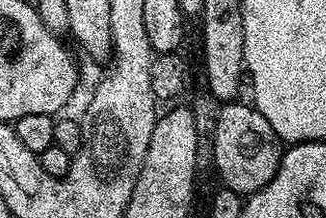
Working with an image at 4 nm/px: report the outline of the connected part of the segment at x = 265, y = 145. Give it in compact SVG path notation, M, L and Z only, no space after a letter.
M241 100L224 103L218 112L215 127L214 162L215 174L221 177L220 185L235 193L248 196L261 190L279 172L283 143L280 136L267 124L267 120L252 104L244 106Z

